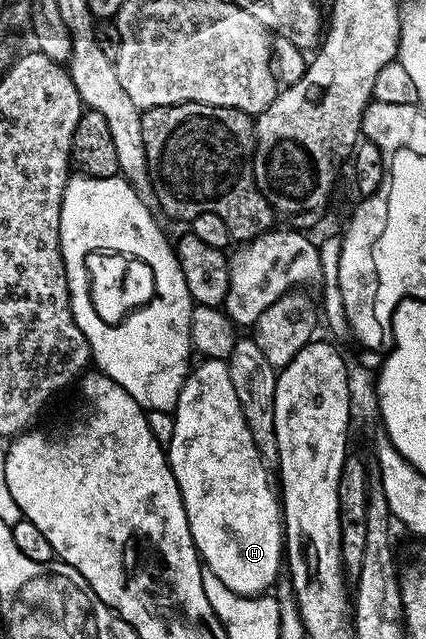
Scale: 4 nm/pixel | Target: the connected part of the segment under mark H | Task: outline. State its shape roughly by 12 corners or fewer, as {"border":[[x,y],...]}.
{"border":[[227,362],[188,373],[167,461],[202,565],[258,596],[281,502]]}

